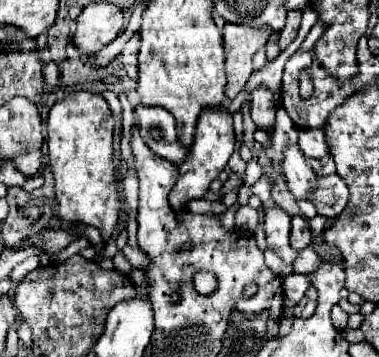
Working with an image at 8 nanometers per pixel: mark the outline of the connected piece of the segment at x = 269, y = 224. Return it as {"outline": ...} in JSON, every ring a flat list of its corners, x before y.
{"outline":[[278,206,264,208,264,234,268,250,276,252,284,262,292,264,296,258,296,250,290,242,290,214]]}

